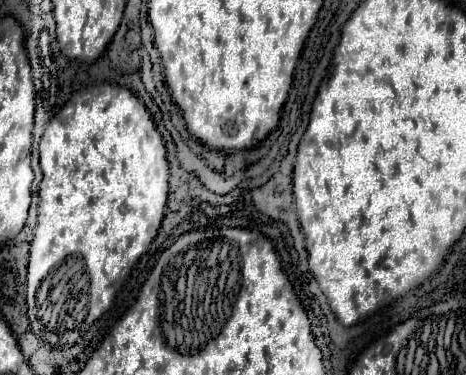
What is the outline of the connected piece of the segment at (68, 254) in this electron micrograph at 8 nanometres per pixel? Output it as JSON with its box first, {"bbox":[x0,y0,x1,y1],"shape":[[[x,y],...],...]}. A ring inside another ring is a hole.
{"bbox":[26,84,169,348],"shape":[[[110,84],[100,86],[86,86],[84,90],[78,90],[70,102],[46,124],[46,130],[40,140],[40,168],[44,172],[44,178],[40,182],[40,208],[38,208],[38,226],[34,232],[32,248],[30,248],[30,262],[28,262],[28,284],[26,284],[26,304],[28,304],[28,320],[30,330],[40,336],[44,342],[48,342],[54,348],[64,348],[76,344],[88,328],[112,306],[118,290],[130,276],[134,264],[140,260],[142,254],[148,252],[148,246],[156,238],[160,230],[160,222],[164,218],[164,208],[169,193],[169,165],[166,162],[166,150],[162,144],[162,138],[152,122],[150,112],[144,108],[144,104],[126,88],[112,88]]]}

